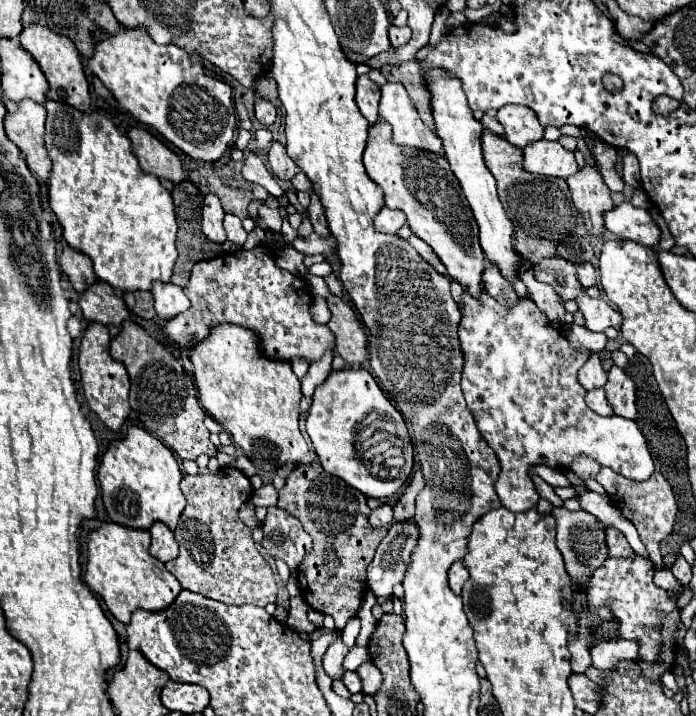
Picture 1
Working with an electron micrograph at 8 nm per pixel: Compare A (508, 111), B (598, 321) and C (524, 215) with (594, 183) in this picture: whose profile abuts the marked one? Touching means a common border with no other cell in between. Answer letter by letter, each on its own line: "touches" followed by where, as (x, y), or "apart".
A: apart
B: apart
C: touches (572, 200)

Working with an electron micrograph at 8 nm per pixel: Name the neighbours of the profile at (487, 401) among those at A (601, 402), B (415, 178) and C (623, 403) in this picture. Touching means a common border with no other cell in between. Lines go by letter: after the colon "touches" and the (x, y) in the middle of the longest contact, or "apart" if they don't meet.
A: touches (593, 409)
B: touches (471, 293)
C: touches (624, 416)

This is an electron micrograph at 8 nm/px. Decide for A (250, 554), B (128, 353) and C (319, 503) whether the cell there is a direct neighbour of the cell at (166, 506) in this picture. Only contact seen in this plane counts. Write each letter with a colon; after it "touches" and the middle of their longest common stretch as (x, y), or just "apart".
A: touches (185, 501)
B: touches (157, 437)
C: apart

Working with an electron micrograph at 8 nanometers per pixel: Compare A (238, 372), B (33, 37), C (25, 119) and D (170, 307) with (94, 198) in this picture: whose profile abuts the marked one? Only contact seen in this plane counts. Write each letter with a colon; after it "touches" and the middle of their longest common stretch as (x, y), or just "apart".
A: apart
B: touches (68, 105)
C: touches (45, 145)
D: touches (159, 280)

